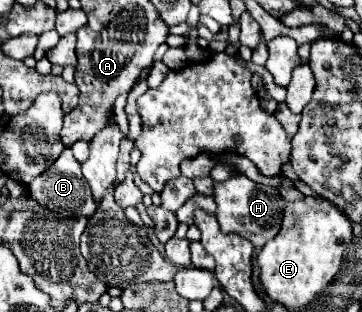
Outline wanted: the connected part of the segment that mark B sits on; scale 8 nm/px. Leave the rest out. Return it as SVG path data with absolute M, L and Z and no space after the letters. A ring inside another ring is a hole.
M66 148L60 154L60 158L52 164L52 168L48 168L48 172L42 172L40 176L36 176L36 180L32 180L32 184L28 186L28 196L32 200L36 200L40 206L58 212L62 218L74 218L74 216L90 218L92 212L96 210L96 200L88 188L88 182L82 176L80 164L74 160L70 148Z

